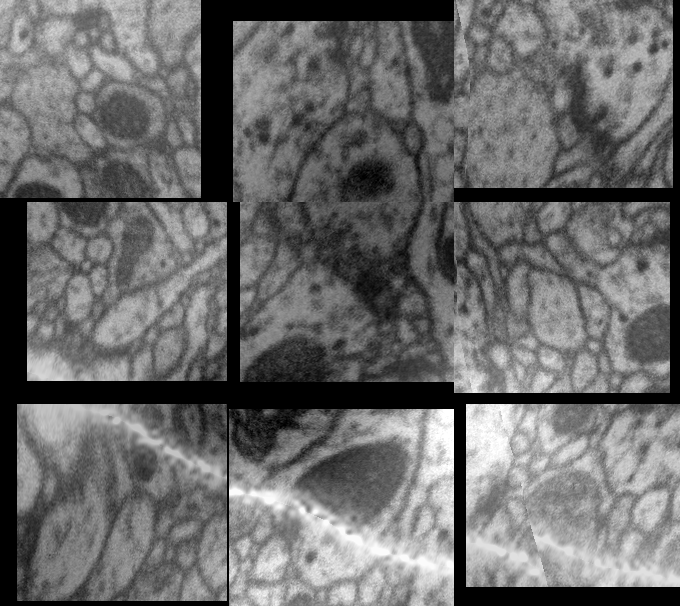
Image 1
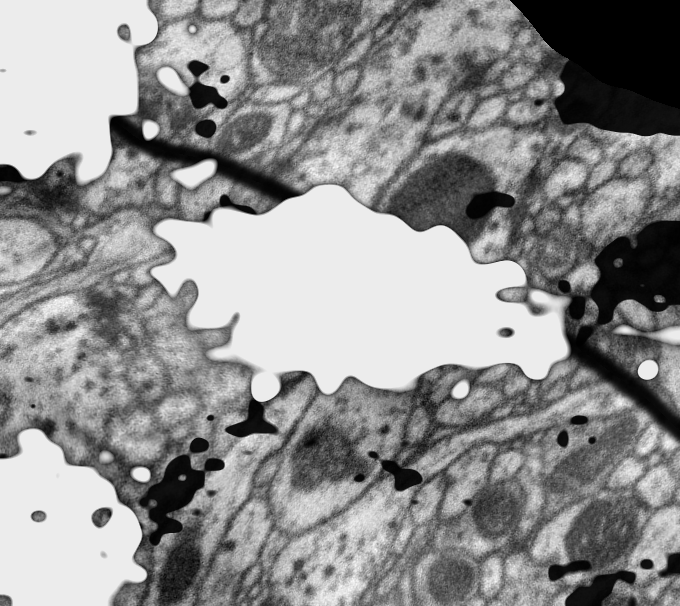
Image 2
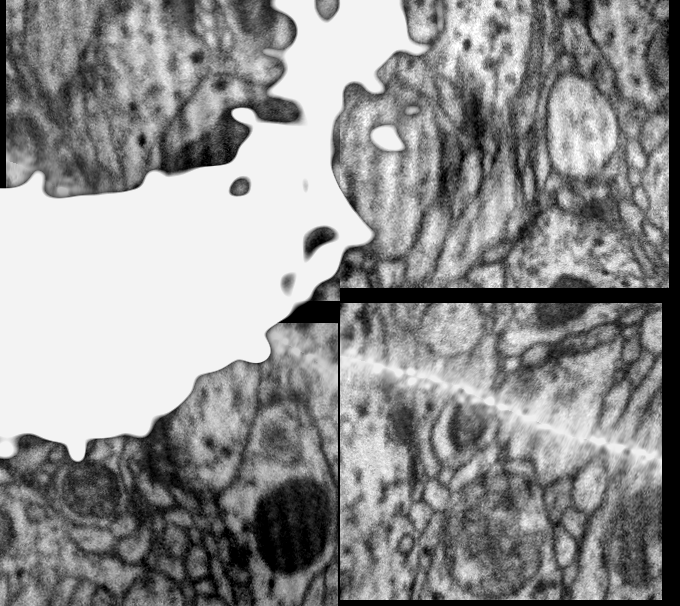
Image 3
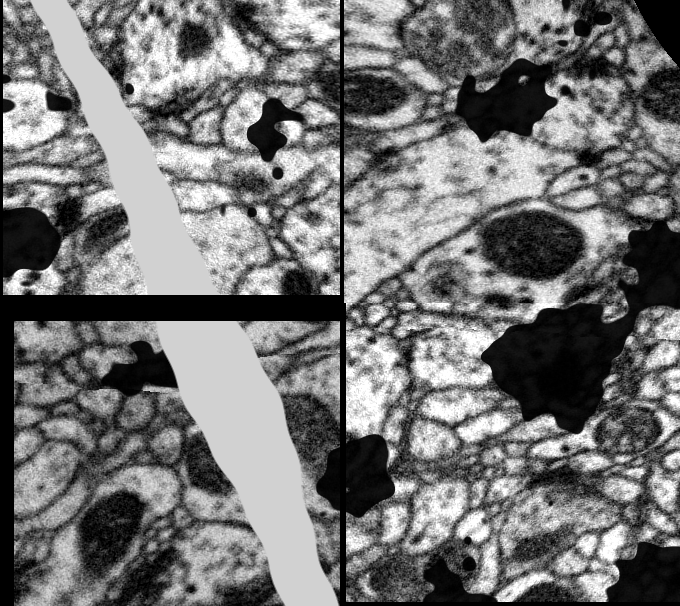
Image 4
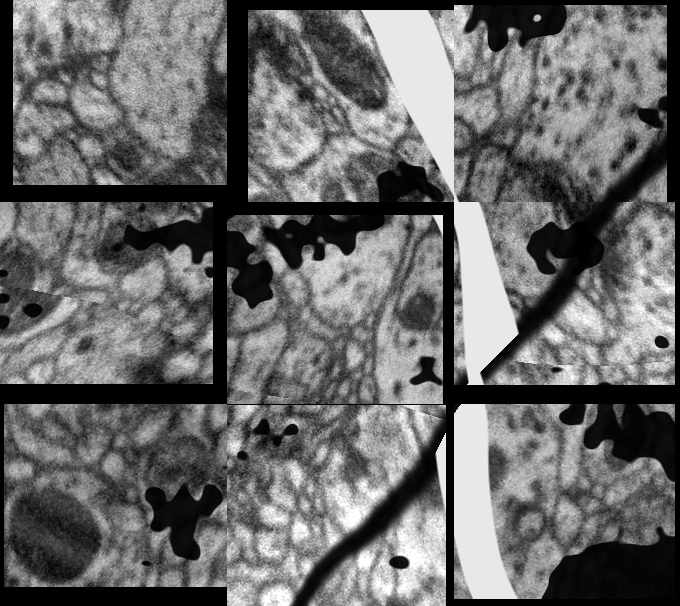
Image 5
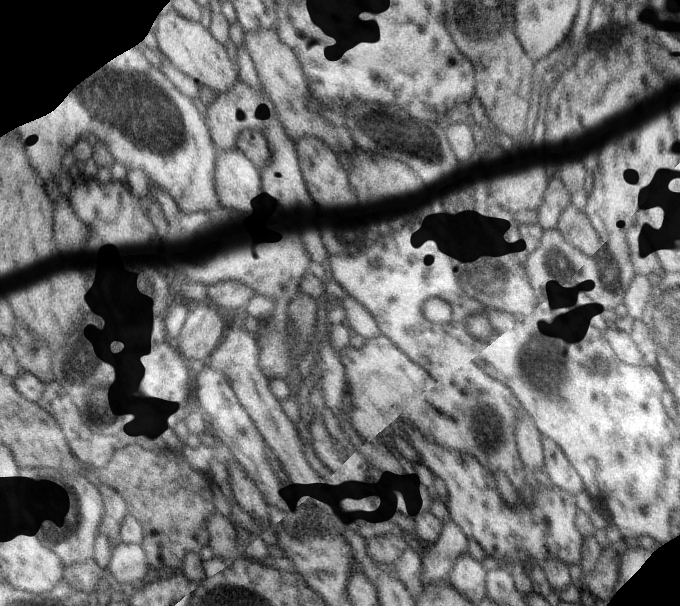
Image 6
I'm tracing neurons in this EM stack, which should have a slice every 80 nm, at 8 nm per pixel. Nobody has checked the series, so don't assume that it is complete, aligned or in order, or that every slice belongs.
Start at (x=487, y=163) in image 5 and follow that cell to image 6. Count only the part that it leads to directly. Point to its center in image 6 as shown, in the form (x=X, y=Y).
(x=328, y=180)

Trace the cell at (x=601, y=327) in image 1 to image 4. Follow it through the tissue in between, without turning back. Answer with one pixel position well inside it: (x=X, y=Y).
(x=205, y=128)

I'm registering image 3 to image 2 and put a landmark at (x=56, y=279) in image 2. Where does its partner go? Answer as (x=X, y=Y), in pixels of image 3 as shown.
(x=526, y=111)

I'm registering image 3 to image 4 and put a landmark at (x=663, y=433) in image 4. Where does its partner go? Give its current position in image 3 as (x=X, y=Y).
(x=70, y=519)

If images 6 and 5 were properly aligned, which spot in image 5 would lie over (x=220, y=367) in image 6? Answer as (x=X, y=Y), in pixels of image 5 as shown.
(x=245, y=348)

